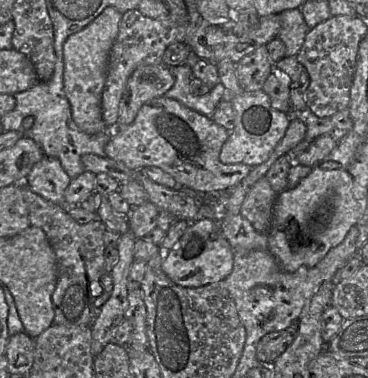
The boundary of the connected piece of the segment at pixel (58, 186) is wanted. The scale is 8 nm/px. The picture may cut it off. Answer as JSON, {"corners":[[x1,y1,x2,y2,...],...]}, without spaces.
{"corners":[[44,156,37,162,24,183,47,201,65,206,64,195,71,182,57,158]]}

